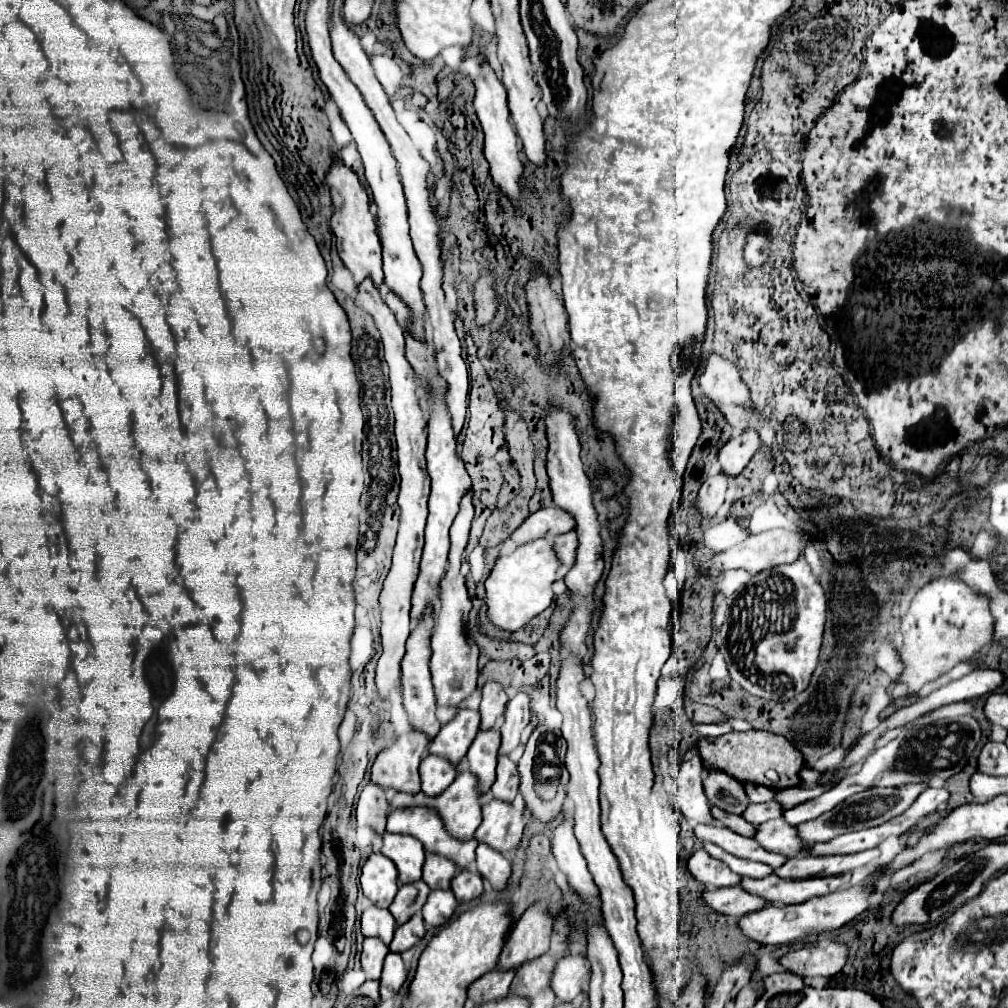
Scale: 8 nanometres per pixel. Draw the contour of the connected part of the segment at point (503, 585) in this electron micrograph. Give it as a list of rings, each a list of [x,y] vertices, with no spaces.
[[[568,532],[562,536],[554,538],[554,550],[550,540],[534,540],[528,542],[520,548],[516,548],[508,556],[500,556],[486,578],[486,616],[488,620],[508,632],[518,632],[526,624],[532,622],[534,616],[538,616],[542,610],[546,610],[552,600],[552,582],[556,580],[556,570],[562,566],[572,566],[574,564],[574,554],[576,554],[576,534]]]

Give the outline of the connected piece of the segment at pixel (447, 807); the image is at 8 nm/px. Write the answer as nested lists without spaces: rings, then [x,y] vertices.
[[[462,772],[462,774],[456,776],[456,780],[440,796],[430,798],[430,796],[424,796],[422,792],[420,794],[414,794],[414,796],[412,794],[404,794],[404,792],[398,792],[394,796],[394,800],[392,800],[392,806],[394,808],[410,808],[410,806],[426,806],[426,808],[432,808],[434,806],[434,810],[438,812],[438,816],[444,822],[446,832],[452,838],[464,842],[464,840],[470,840],[474,836],[474,830],[480,826],[480,820],[482,820],[482,812],[480,812],[482,800],[480,800],[480,796],[476,792],[476,784],[478,784],[478,780],[470,772]]]

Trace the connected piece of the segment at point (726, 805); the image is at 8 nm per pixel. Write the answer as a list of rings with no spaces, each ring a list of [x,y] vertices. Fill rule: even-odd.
[[[718,770],[708,772],[706,796],[710,802],[730,814],[744,814],[750,800],[740,782],[734,782],[728,774],[718,774]]]

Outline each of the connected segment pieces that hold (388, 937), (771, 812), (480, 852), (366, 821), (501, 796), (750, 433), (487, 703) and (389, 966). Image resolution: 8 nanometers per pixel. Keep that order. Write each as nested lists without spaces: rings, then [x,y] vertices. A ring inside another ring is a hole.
[[[370,906],[368,910],[362,912],[362,934],[364,936],[374,936],[380,938],[386,946],[392,942],[396,920],[390,914],[390,910],[382,910],[376,906]]]
[[[772,800],[772,802],[764,802],[764,804],[750,804],[750,810],[746,810],[744,818],[758,826],[772,818],[780,818],[782,814],[784,814],[784,806],[776,800]]]
[[[478,844],[476,848],[476,870],[482,878],[490,882],[496,892],[504,892],[508,888],[508,880],[512,876],[512,864],[504,854],[490,850],[490,846]]]
[[[368,784],[362,790],[356,806],[358,826],[368,826],[370,830],[382,836],[386,826],[386,816],[388,816],[388,802],[386,802],[384,790],[376,784]]]
[[[498,758],[496,782],[490,788],[492,798],[512,802],[518,794],[518,784],[520,784],[520,776],[516,770],[516,764],[510,762],[510,758]]]
[[[746,430],[744,434],[730,438],[730,442],[724,444],[720,450],[722,474],[732,478],[738,476],[748,466],[758,448],[760,448],[760,438],[754,430]]]
[[[488,682],[482,688],[482,702],[480,702],[480,730],[490,730],[498,724],[498,718],[504,714],[508,696],[504,688],[494,686],[494,682]]]
[[[388,952],[386,960],[384,960],[384,970],[382,970],[382,976],[380,976],[380,996],[382,996],[382,1000],[394,998],[398,994],[400,986],[404,984],[404,980],[406,980],[406,968],[404,968],[400,954]]]

